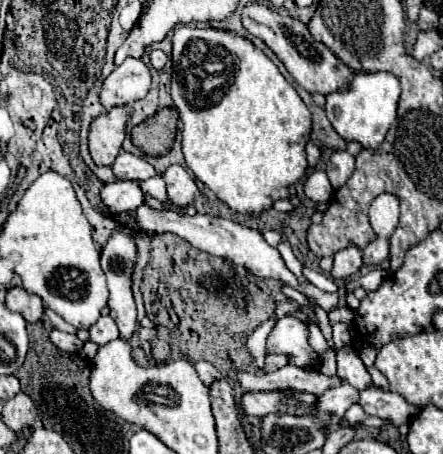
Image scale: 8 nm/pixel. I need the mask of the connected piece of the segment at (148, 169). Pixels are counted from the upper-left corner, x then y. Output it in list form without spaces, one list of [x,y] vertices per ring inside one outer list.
[[[126,150],[118,154],[116,162],[112,164],[112,170],[118,180],[138,180],[140,182],[140,180],[148,180],[156,176],[156,170],[144,158],[138,158]]]

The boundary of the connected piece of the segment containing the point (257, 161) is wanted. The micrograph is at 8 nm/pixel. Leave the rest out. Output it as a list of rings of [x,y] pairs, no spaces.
[[[180,26],[174,30],[172,36],[172,90],[170,96],[174,100],[174,106],[180,114],[180,122],[182,122],[182,152],[186,158],[188,168],[194,172],[194,176],[208,186],[224,204],[228,204],[230,210],[240,212],[240,214],[260,214],[264,210],[270,210],[272,204],[280,198],[288,198],[288,188],[292,184],[296,184],[304,172],[306,172],[306,142],[310,140],[310,130],[312,130],[312,116],[310,110],[306,108],[306,104],[300,100],[300,96],[296,94],[296,90],[292,88],[290,82],[286,82],[286,78],[280,74],[278,66],[262,52],[258,50],[250,40],[240,38],[240,36],[232,36],[224,30],[216,30],[212,26],[208,28],[196,28],[196,26]]]

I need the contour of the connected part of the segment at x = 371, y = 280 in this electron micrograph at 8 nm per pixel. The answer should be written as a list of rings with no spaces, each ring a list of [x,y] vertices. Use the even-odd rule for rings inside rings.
[[[382,268],[364,272],[360,278],[356,280],[346,281],[346,292],[353,292],[356,288],[362,287],[366,292],[376,292],[380,288],[380,284],[388,278],[388,272]]]

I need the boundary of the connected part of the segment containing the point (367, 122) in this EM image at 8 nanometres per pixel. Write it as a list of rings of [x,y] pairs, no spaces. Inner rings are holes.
[[[388,72],[356,74],[348,92],[334,92],[326,96],[324,110],[334,130],[346,142],[360,142],[362,148],[374,150],[384,142],[390,124],[396,120],[398,98],[400,98],[400,84],[394,74]]]

